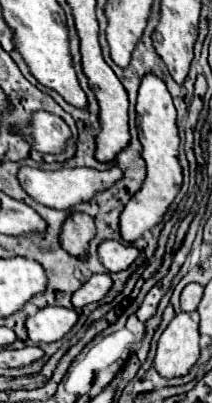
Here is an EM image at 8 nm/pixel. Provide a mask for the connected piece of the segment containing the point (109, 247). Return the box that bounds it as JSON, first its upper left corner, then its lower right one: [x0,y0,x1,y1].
[99,240,139,272]

